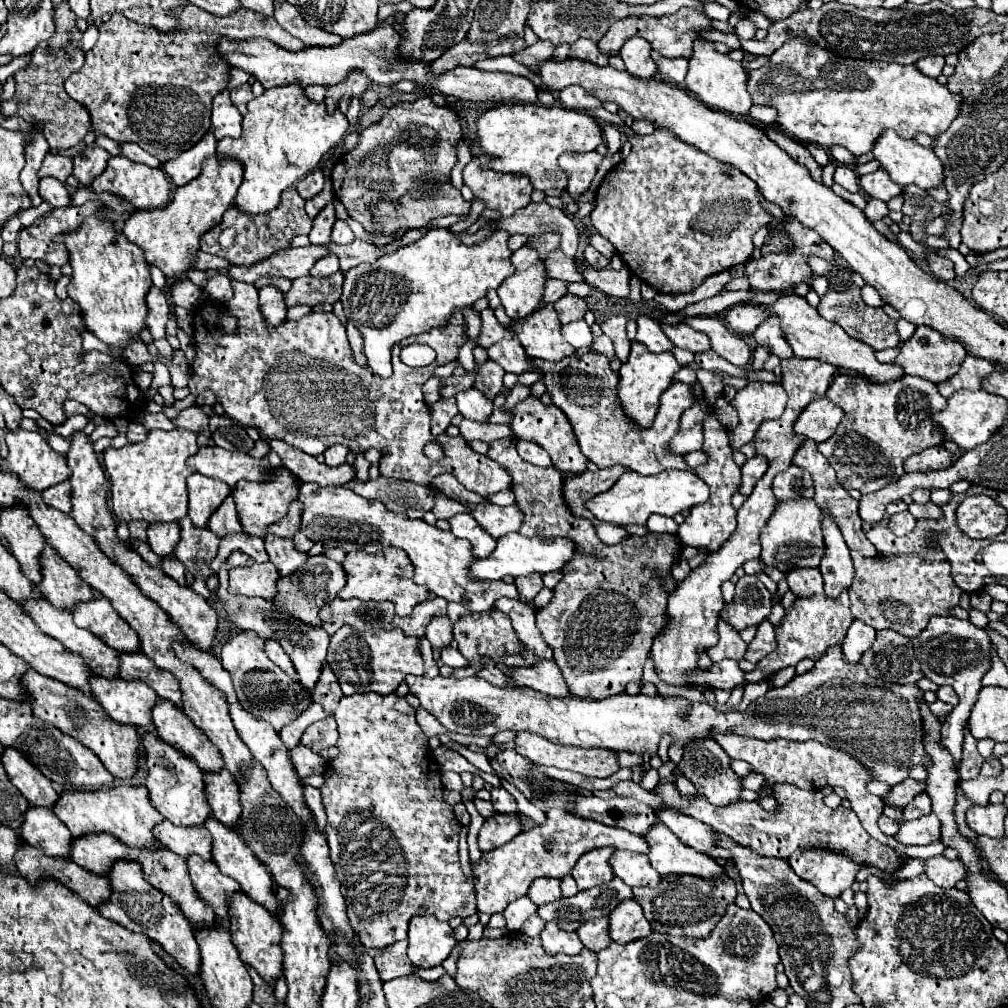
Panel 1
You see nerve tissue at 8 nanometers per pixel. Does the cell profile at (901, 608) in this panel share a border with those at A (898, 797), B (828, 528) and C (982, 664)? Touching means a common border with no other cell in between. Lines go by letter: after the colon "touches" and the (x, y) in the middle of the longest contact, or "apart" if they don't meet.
A: apart
B: touches (854, 571)
C: touches (927, 624)

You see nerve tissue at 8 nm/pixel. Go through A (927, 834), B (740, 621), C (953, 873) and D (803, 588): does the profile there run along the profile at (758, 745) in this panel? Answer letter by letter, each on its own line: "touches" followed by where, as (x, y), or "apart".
A: touches (914, 844)
B: apart
C: touches (934, 855)
D: apart

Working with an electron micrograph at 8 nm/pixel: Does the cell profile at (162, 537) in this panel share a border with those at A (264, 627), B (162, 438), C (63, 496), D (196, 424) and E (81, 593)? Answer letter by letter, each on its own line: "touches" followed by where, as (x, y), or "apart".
A: apart
B: touches (163, 521)
C: apart
D: apart
E: apart

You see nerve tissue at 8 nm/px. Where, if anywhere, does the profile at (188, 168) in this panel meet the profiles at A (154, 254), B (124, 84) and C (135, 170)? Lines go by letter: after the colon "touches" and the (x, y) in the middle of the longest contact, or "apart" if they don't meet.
A: touches (200, 172)
B: touches (186, 150)
C: touches (165, 173)

